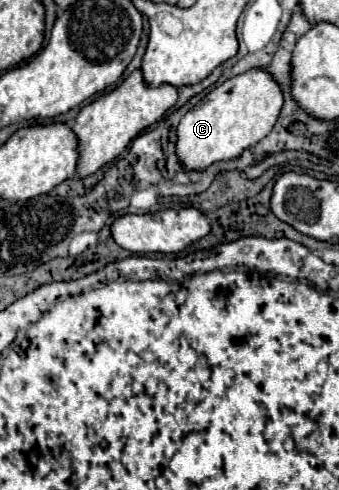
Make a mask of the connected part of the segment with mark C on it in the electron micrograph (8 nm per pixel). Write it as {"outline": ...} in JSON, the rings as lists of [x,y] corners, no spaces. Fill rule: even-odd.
{"outline":[[[251,69],[243,75],[227,79],[221,87],[215,87],[209,95],[205,95],[179,121],[175,143],[179,163],[185,171],[203,171],[217,161],[239,157],[273,129],[281,107],[281,89],[273,83],[273,79],[269,79],[265,69]]]}

